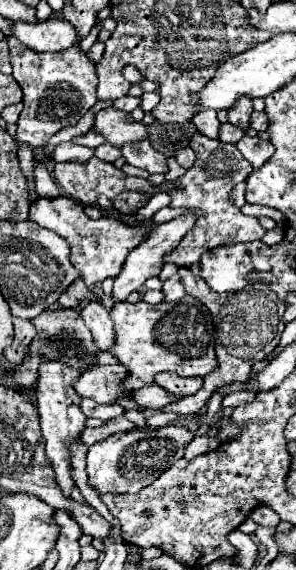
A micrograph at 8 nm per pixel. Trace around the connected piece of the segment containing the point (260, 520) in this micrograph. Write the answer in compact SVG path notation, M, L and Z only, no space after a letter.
M264 505L256 507L256 509L250 513L250 519L252 519L254 523L262 525L262 527L276 527L276 525L280 523L280 515L274 513L272 509L264 507Z

